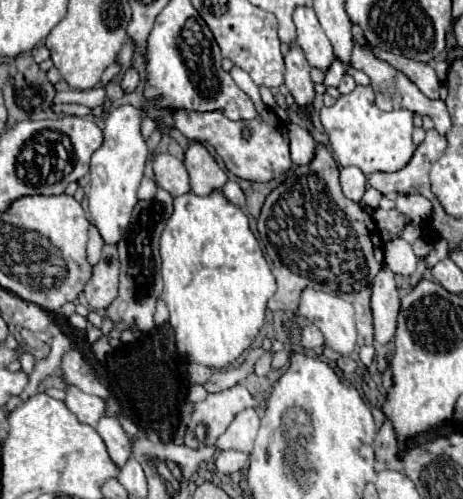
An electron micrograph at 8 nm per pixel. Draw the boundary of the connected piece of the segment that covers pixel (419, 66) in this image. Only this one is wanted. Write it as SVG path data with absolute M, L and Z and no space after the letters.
M378 47L372 49L372 53L374 53L374 57L390 63L394 69L404 73L426 97L438 99L440 81L436 77L436 71L432 69L432 65L428 65L428 63L414 63L412 59L406 59L402 55L394 55L394 53L388 53L388 51L378 51Z

